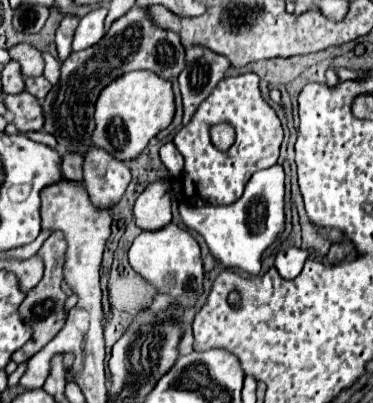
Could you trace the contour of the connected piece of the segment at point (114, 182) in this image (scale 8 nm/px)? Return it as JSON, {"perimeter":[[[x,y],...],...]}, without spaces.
{"perimeter":[[[92,148],[84,156],[84,188],[96,208],[112,210],[122,200],[130,180],[130,168],[108,152]]]}

